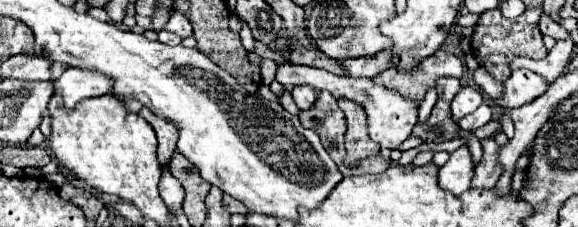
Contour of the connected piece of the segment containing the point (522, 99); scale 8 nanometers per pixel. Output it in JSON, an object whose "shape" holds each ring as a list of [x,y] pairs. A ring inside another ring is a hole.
{"shape":[[[515,70],[503,86],[505,96],[503,100],[497,100],[497,104],[503,108],[519,108],[543,96],[543,92],[549,88],[549,82],[531,70]]]}

